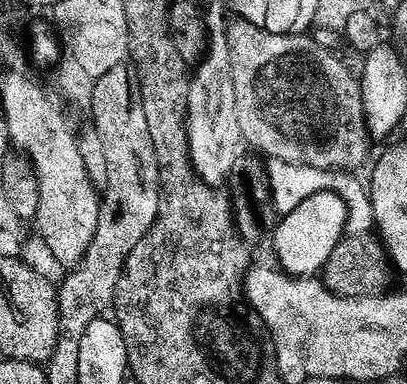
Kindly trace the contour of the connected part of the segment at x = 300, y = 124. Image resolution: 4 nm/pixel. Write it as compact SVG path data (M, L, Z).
M233 21L233 24L230 25L229 35L227 34L227 46L229 48L229 56L231 57L231 73L235 81L235 109L239 117L239 129L241 130L244 142L248 146L250 143L251 146L258 147L263 154L269 155L268 158L270 160L278 159L284 163L300 163L302 167L314 167L315 169L323 169L324 171L353 173L358 170L356 167L361 167L365 162L367 162L366 164L370 162L369 143L371 144L371 136L365 110L363 109L361 85L358 76L354 72L352 75L336 59L338 56L334 52L320 47L308 34L272 35L271 33L267 33L264 27L256 27L244 21Z

